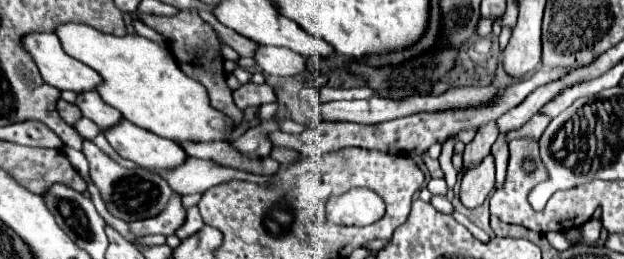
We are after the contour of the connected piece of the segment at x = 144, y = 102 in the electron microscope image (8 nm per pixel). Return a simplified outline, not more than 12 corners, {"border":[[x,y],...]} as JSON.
{"border":[[82,23],[56,35],[104,103],[178,143],[232,121],[166,45]]}

